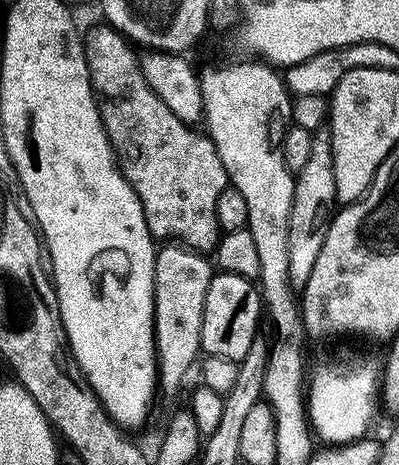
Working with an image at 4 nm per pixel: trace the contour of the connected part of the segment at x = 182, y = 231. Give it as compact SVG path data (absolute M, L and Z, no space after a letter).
M101 25L94 28L89 35L87 32L83 41L92 87L99 96L100 115L104 118L108 140L112 143L112 150L116 152L124 178L134 189L138 201L142 201L146 225L152 238L157 241L175 241L199 253L215 252L222 238L218 225L218 197L222 197L230 184L226 165L222 165L222 157L218 157L214 141L207 134L199 135L195 126L183 123L170 111L166 101L162 101L162 97L158 97L158 93L150 89L140 68L140 55L120 32Z

